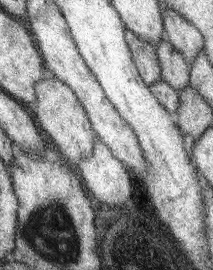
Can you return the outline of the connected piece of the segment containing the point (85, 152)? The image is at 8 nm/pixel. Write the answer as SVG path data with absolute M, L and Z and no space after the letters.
M44 78L38 82L38 100L34 104L34 114L40 124L40 128L50 136L50 140L56 144L58 152L70 162L80 164L86 158L92 158L94 154L94 142L96 142L96 130L86 114L86 108L80 100L80 96L60 78Z

